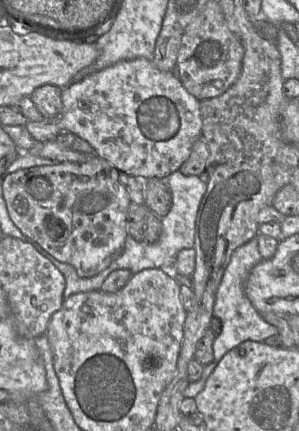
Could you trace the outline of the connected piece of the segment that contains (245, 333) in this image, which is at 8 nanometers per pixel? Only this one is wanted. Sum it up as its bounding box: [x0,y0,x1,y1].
[184,237,278,399]

